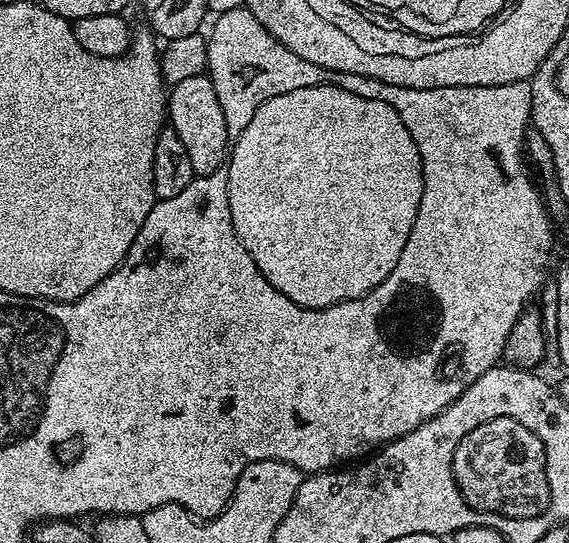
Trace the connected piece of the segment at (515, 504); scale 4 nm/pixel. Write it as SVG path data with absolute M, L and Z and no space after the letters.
M500 417L469 431L452 456L452 473L464 501L477 512L525 520L541 516L548 509L545 444L518 420Z

